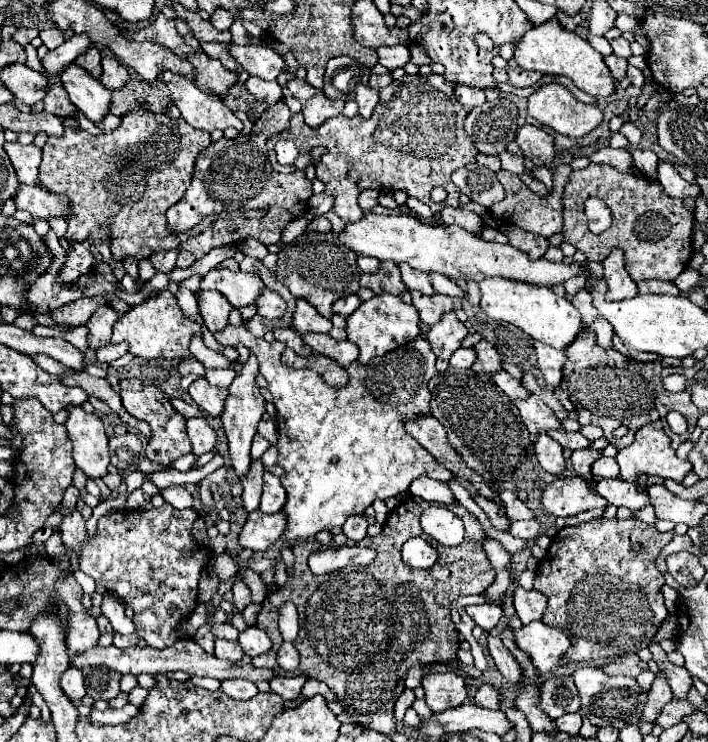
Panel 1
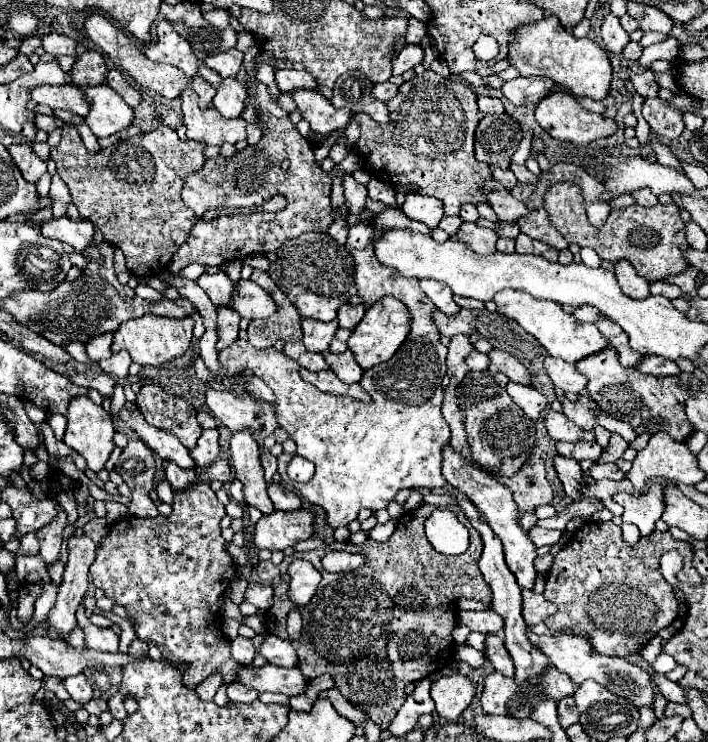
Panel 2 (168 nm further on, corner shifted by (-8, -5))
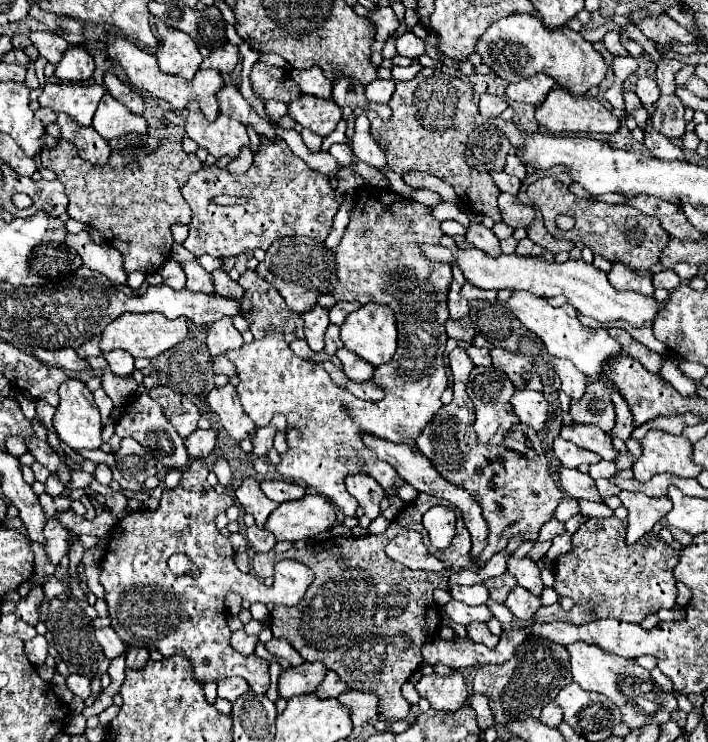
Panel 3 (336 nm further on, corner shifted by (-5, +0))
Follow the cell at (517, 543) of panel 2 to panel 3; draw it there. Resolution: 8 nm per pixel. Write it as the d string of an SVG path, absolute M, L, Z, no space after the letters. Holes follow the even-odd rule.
M525 556L525 558L509 558L507 572L511 572L517 578L519 586L527 588L535 596L541 596L541 592L545 588L543 582L541 582L541 570L537 568L537 564L529 556Z

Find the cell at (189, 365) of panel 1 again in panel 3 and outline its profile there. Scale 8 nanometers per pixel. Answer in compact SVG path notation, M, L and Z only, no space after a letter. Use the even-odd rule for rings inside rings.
M223 354L219 358L213 358L213 370L215 374L225 374L225 376L237 376L235 366L229 362L229 358L225 358Z

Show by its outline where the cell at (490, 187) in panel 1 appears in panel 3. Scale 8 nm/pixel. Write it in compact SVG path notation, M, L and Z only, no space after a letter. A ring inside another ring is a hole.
M513 194L499 196L499 210L501 210L503 222L509 224L511 228L527 228L535 218L533 206L521 204Z

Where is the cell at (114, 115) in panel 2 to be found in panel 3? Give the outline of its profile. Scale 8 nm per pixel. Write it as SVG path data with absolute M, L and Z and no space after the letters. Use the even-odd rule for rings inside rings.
M105 94L99 102L99 108L93 118L93 128L105 138L121 138L131 132L147 134L147 122L143 116L131 114L121 102L117 102L111 94Z

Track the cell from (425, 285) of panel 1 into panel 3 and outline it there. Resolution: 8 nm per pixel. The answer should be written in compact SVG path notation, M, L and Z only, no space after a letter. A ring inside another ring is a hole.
M453 280L449 290L449 314L453 320L459 320L469 314L469 302L459 292L461 292L461 286Z

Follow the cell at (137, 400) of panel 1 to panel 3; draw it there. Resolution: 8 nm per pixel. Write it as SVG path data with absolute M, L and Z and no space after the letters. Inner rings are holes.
M165 386L151 388L149 396L159 402L165 418L175 426L175 430L179 432L181 438L187 438L191 432L197 430L199 410L189 398L173 392L171 388L165 388Z

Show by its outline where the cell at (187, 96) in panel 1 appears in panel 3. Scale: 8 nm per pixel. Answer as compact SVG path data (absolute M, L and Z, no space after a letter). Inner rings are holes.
M191 102L187 106L185 116L187 116L187 124L185 124L187 136L195 140L199 148L205 148L215 158L221 156L237 158L239 150L249 146L247 128L229 116L221 114L215 122L209 122L201 114L197 102Z

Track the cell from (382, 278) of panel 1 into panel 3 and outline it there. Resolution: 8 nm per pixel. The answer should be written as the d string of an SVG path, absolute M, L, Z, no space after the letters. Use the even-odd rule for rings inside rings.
M363 186L363 188L359 188L359 190L355 192L355 206L353 206L353 210L351 210L349 226L347 226L347 230L345 230L345 236L343 236L339 248L335 250L335 258L337 258L337 290L331 290L331 296L333 296L337 302L353 302L353 300L357 300L359 304L375 302L375 304L385 304L385 306L389 306L389 308L395 310L395 320L397 320L397 328L399 328L399 348L397 348L393 360L391 360L389 364L377 366L377 368L375 368L375 374L373 374L373 382L385 392L385 398L383 398L381 402L365 402L365 400L353 396L346 390L341 390L339 386L335 386L335 384L327 378L327 372L323 370L321 364L313 364L313 362L309 362L309 360L297 358L297 356L293 354L293 350L289 348L289 344L283 340L283 334L281 334L281 332L269 332L269 334L265 334L263 340L253 340L251 344L243 344L241 350L231 350L231 352L227 352L227 358L235 364L237 374L239 374L239 380L241 380L239 386L237 386L239 400L241 400L241 404L243 404L243 410L249 414L249 418L253 420L255 425L259 427L267 426L269 422L271 422L273 414L285 414L285 416L287 416L287 422L289 422L289 424L287 424L289 450L287 450L285 454L281 454L281 462L277 464L277 472L279 472L285 480L291 480L291 482L303 484L303 486L311 486L311 488L313 488L315 492L319 492L321 496L329 498L345 516L355 516L355 510L357 510L357 506L359 506L357 500L355 500L355 498L347 492L347 488L345 488L345 480L343 480L343 478L345 478L347 474L359 474L359 472L361 472L361 474L373 476L373 478L383 486L385 494L391 494L391 488L395 486L395 480L397 480L395 470L393 470L387 462L379 460L371 450L367 450L367 446L361 442L361 434L363 434L363 432L369 432L369 434L377 434L379 438L385 438L385 440L389 440L389 442L407 442L407 444L413 446L413 444L415 444L415 438L423 432L423 428L425 428L427 422L433 418L433 414L443 406L443 404L441 404L441 394L443 394L443 390L447 388L447 374L445 374L445 366L443 366L443 352L445 352L445 344L447 344L445 322L449 320L449 310L447 310L445 302L447 302L449 282L453 280L453 276L451 276L451 266L449 266L449 264L445 264L445 262L429 262L429 260L425 258L425 254L421 254L421 250L417 250L419 244L439 244L441 238L443 238L441 222L431 216L431 208L429 208L429 206L419 204L419 202L415 202L415 200L409 200L407 196L401 196L401 194L393 192L391 188Z

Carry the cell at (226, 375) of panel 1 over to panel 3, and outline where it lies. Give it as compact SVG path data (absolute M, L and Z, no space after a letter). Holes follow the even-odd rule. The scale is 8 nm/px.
M169 258L169 260L163 264L163 268L159 270L159 274L163 276L165 284L167 284L167 286L171 286L174 290L181 290L181 288L186 287L185 272L183 272L181 264L179 264L179 262L175 262L173 258Z

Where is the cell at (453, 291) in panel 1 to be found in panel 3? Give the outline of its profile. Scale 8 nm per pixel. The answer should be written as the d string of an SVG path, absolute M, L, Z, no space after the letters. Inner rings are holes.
M465 282L465 286L461 288L461 294L467 300L496 300L497 290L481 290L469 282Z

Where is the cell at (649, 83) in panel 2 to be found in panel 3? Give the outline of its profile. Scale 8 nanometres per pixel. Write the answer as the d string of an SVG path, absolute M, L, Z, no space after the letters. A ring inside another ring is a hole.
M641 78L637 82L637 88L635 88L641 104L655 104L657 98L659 98L659 88L657 88L657 82L653 78Z

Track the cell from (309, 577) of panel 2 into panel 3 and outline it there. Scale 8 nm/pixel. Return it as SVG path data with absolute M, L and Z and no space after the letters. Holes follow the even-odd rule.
M193 460L185 472L183 482L171 490L165 490L161 496L161 506L157 510L139 510L131 512L125 518L121 518L111 532L111 540L107 546L107 554L101 564L101 586L105 588L105 600L109 608L111 628L121 636L121 640L127 646L133 648L147 648L147 650L159 650L163 656L173 654L185 654L193 664L193 674L199 682L219 682L221 678L229 676L241 676L249 682L251 690L255 694L265 694L269 690L269 662L249 654L243 656L237 650L231 648L229 638L231 630L225 620L225 600L230 593L239 594L243 600L251 604L261 602L275 605L297 606L301 602L305 590L313 582L313 572L295 560L285 559L278 562L274 570L274 583L271 587L265 586L261 580L257 580L251 574L243 574L235 562L233 562L233 548L229 538L221 536L221 532L215 528L215 516L225 512L229 506L235 504L235 498L227 494L217 494L215 488L207 482L209 468L203 460ZM171 554L187 554L187 558L193 564L193 572L187 572L185 576L177 576L169 570L167 560Z

